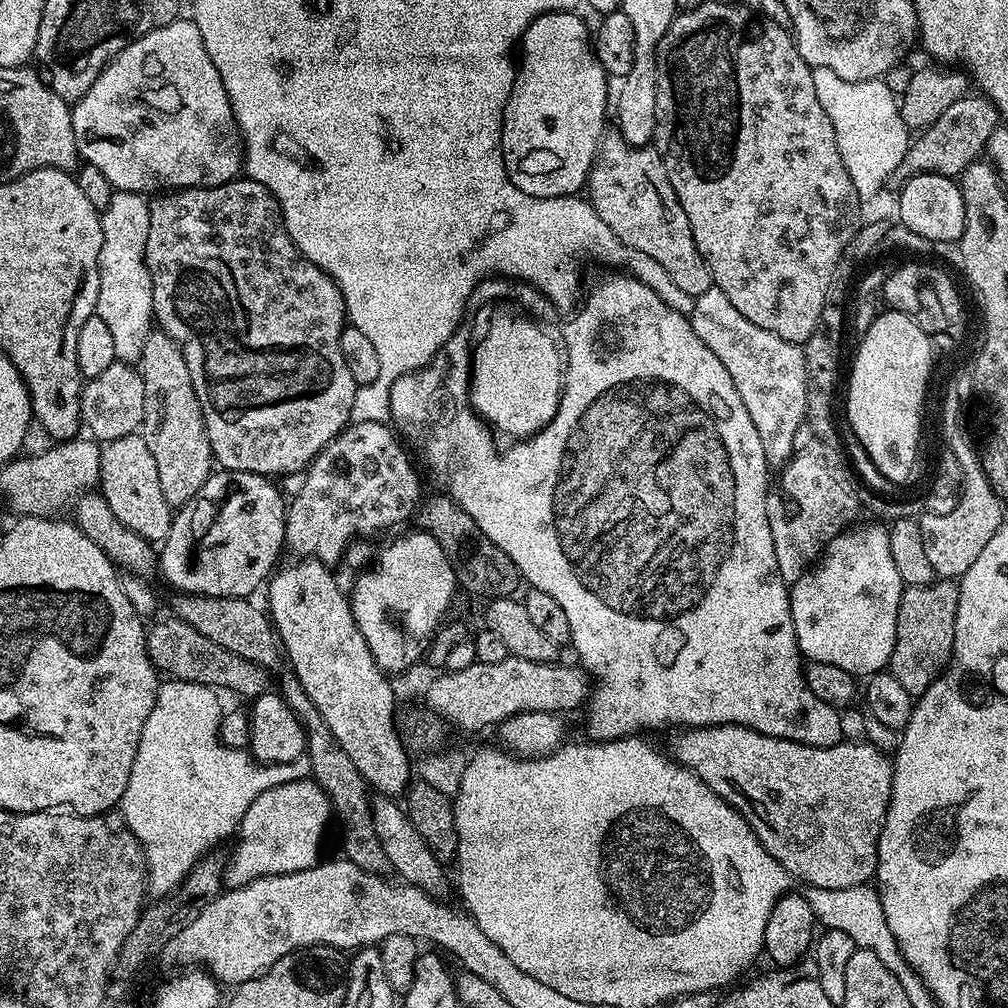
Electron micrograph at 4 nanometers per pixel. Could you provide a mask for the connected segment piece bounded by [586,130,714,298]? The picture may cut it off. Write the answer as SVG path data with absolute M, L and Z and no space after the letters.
M609 131L601 140L596 161L592 163L586 199L598 218L618 234L623 244L642 250L642 254L659 262L680 292L695 298L714 287L710 266L704 256L698 254L698 246L694 246L686 210L682 210L674 186L670 186L666 166L655 147L634 148L624 141L619 131Z

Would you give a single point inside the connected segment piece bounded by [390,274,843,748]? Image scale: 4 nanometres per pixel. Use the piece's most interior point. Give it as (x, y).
(637, 497)

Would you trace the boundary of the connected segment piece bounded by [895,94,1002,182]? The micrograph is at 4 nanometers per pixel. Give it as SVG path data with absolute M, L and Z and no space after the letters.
M967 94L958 98L937 121L917 135L920 136L917 140L915 137L909 143L906 158L902 158L902 162L896 167L897 181L909 180L911 176L923 172L956 178L966 170L966 166L978 159L987 149L990 134L994 134L994 130L1001 127L1002 121L1000 111L992 105L987 96L975 95Z

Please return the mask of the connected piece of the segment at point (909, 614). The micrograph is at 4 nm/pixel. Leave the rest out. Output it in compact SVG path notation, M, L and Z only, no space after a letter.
M937 578L926 586L905 587L900 595L894 650L888 668L913 698L920 697L947 668L952 658L957 614L958 587L951 580Z

